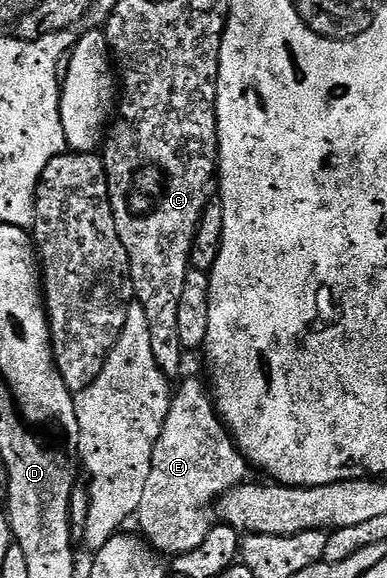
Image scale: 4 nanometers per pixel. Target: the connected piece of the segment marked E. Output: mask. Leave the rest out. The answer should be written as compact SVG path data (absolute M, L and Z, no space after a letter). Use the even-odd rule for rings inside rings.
M185 380L181 381L183 384L179 388L177 385L176 391L171 395L168 418L164 418L160 438L152 452L152 470L145 486L142 505L136 513L136 521L142 527L141 535L150 547L170 558L188 554L188 550L196 550L196 546L200 546L200 542L208 538L212 527L210 512L212 516L212 509L221 501L225 492L247 483L249 476L246 475L252 472L251 465L230 435L230 429L218 414L218 407L214 405L214 397L207 381Z

